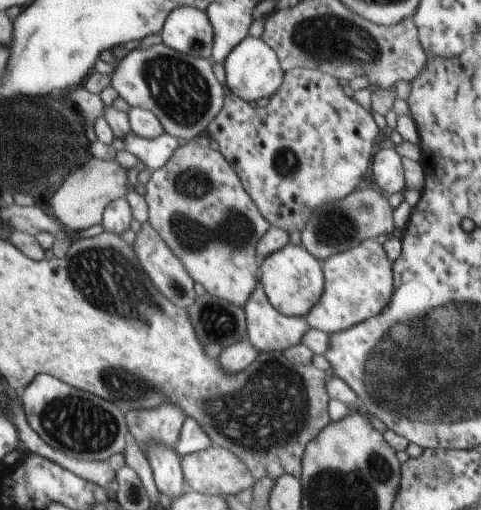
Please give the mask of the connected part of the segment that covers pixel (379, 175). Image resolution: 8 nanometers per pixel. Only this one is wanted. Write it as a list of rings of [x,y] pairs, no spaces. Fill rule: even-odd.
[[[378,149],[372,159],[371,171],[385,193],[399,193],[405,187],[402,159],[395,149]]]

